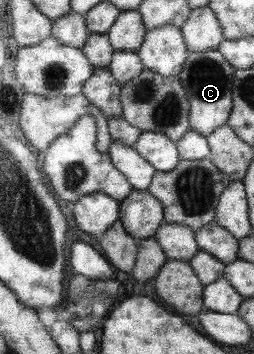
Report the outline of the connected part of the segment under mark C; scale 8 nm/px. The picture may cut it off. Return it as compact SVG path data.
M219 50L205 53L189 53L186 64L178 78L190 100L191 130L207 137L218 127L229 122L233 110L234 65L225 59Z

